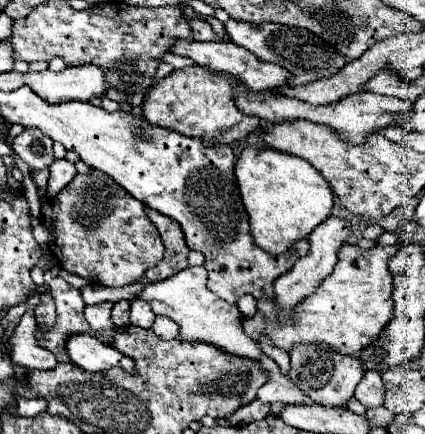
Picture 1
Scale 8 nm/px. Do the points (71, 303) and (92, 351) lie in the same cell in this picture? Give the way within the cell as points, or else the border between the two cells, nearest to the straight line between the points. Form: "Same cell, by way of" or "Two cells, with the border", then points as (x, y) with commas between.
Two cells, with the border (71, 363), (71, 358), (66, 350), (66, 342), (71, 337), (87, 334), (94, 337), (95, 341), (102, 342), (103, 345), (113, 346)

